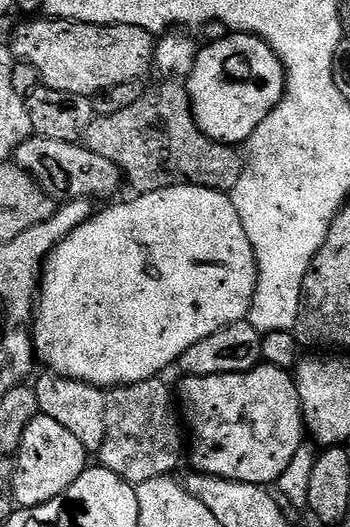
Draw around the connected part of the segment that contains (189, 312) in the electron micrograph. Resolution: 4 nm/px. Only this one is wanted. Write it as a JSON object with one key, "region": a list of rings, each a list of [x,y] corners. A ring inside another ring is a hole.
{"region":[[[171,187],[161,191],[146,191],[137,194],[129,203],[116,203],[105,211],[97,210],[78,229],[74,229],[48,254],[44,261],[38,302],[30,328],[32,333],[32,349],[37,360],[45,363],[47,370],[53,375],[61,375],[67,379],[77,379],[101,389],[111,389],[134,385],[147,379],[163,376],[168,366],[179,364],[182,353],[190,349],[190,345],[198,345],[198,341],[206,341],[218,329],[226,329],[235,323],[245,322],[248,311],[254,301],[256,288],[256,258],[250,245],[250,237],[246,237],[246,229],[242,229],[242,221],[238,217],[238,209],[234,209],[231,194],[205,187]]]}

